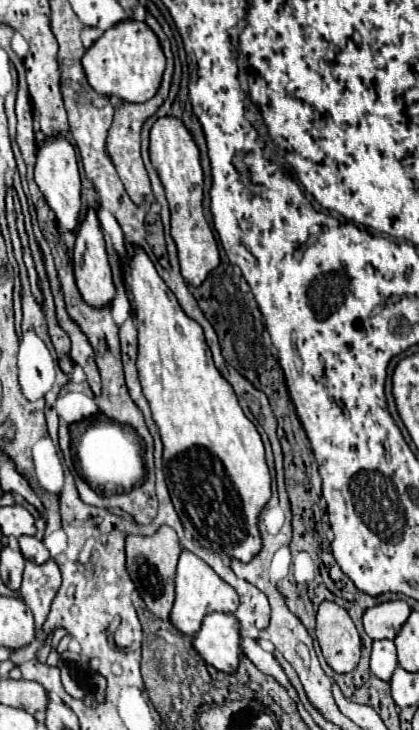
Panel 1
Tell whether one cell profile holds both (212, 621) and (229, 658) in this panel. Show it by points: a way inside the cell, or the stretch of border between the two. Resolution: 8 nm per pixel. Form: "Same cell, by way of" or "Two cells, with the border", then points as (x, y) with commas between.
Same cell, by way of (218, 640)

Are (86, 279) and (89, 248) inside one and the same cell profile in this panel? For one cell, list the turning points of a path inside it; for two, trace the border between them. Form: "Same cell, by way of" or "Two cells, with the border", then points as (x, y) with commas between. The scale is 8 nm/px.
Same cell, by way of (90, 264)

